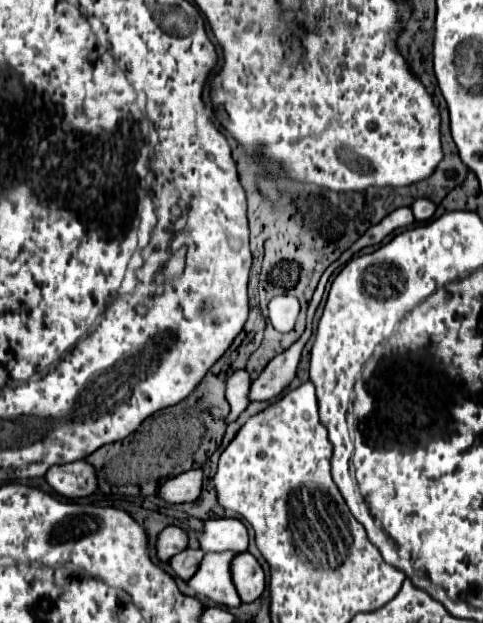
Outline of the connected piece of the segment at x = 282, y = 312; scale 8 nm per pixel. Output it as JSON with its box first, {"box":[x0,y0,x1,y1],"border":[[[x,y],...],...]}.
{"box":[269,296,299,332],"border":[[[275,296],[269,302],[269,320],[275,330],[289,332],[295,326],[299,314],[299,302],[291,296]]]}

